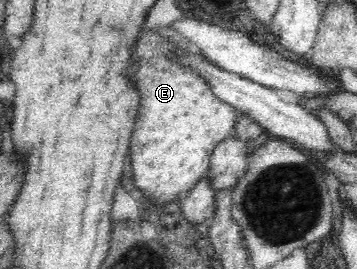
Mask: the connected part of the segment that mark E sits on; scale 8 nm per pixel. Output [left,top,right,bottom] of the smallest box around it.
[129,32,239,206]

